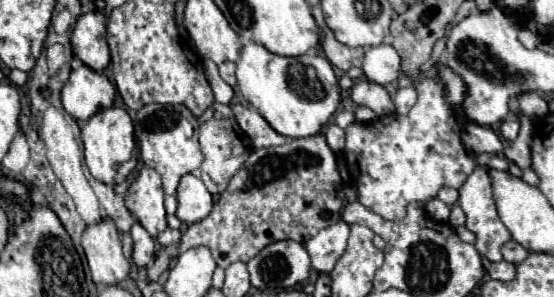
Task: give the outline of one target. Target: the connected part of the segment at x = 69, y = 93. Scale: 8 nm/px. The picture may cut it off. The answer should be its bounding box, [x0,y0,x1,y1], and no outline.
[62,65,116,121]

